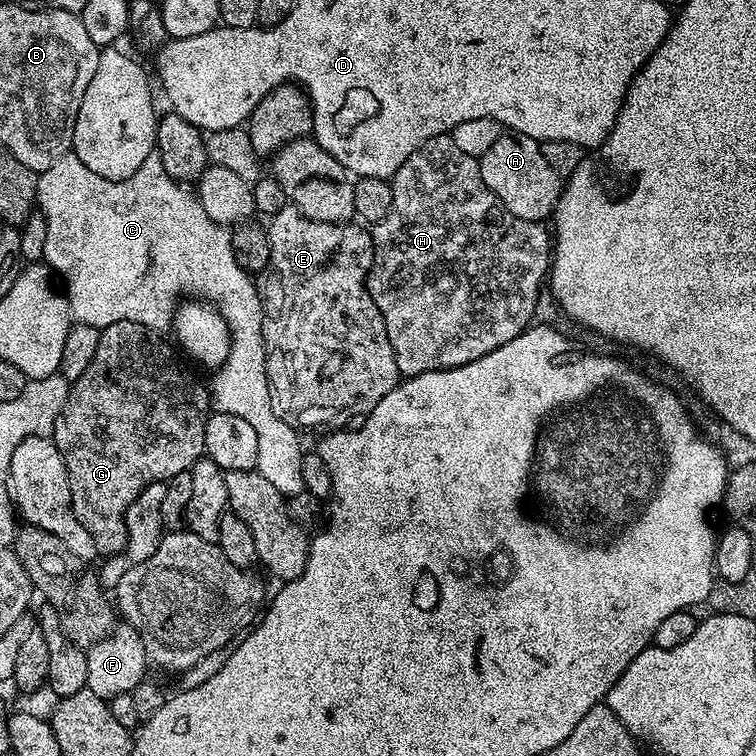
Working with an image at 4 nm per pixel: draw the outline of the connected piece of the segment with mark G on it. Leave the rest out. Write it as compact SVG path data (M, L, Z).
M114 322L110 326L106 326L98 338L98 350L94 350L94 362L90 362L90 366L86 366L86 374L82 374L82 378L78 378L69 387L66 402L58 414L56 425L52 428L50 439L52 443L58 446L62 458L66 462L66 470L70 478L72 509L78 518L78 522L82 522L82 526L86 526L86 534L90 534L90 538L94 538L97 553L104 558L117 556L126 546L128 531L126 530L124 515L128 507L134 502L134 498L138 498L138 494L142 494L142 490L146 490L154 482L159 480L167 482L174 474L189 471L193 462L205 455L206 422L210 415L209 389L206 387L205 381L203 384L194 373L187 372L184 369L183 362L176 357L177 349L171 343L168 345L163 340L164 338L161 333L154 331L153 328L147 328L138 322Z

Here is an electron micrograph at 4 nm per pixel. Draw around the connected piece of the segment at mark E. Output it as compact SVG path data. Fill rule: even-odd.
M294 206L278 210L278 214L274 214L270 218L269 224L272 225L267 225L266 231L270 246L270 262L267 266L266 277L268 276L268 284L272 287L272 297L269 300L267 297L266 303L263 305L264 321L260 327L260 333L264 339L264 361L268 371L272 412L278 414L278 418L282 418L282 422L293 425L300 430L305 430L304 428L343 429L347 425L344 424L347 420L352 420L355 416L363 418L372 412L374 406L378 406L378 402L382 402L382 398L386 398L386 394L390 394L390 390L394 390L402 379L396 355L390 346L390 338L386 334L386 326L382 322L382 314L378 310L378 306L374 306L374 298L370 298L368 293L366 281L372 265L371 231L356 222L331 224L321 220L311 220L303 216Z

